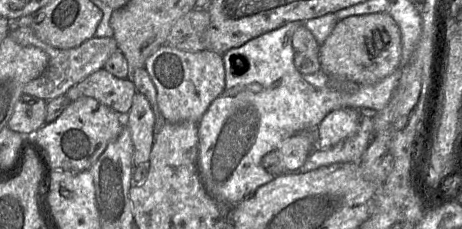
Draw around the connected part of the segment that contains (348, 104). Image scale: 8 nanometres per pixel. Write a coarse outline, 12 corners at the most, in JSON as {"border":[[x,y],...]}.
{"border":[[289,22],[222,55],[198,123],[203,185],[226,210],[261,160],[343,108],[381,111],[401,70],[355,92],[300,73]]}

